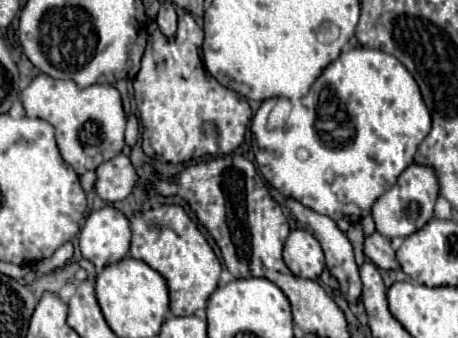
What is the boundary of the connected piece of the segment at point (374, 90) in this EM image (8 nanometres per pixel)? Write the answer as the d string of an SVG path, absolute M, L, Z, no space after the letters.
M370 47L342 51L340 57L314 81L310 93L294 101L286 125L282 129L268 131L266 119L276 103L276 97L262 101L252 119L252 149L258 169L284 197L294 197L302 205L328 215L334 221L346 219L350 223L358 223L370 215L372 203L396 183L398 175L412 163L422 139L430 133L430 113L414 77L396 57Z

